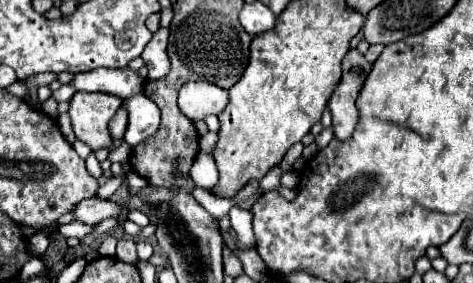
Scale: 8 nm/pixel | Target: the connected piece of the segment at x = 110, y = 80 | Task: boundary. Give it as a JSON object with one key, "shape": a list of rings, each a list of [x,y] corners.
{"shape":[[[95,69],[89,73],[77,73],[69,85],[73,85],[75,91],[101,91],[125,99],[143,93],[143,83],[145,81],[131,69]]]}

